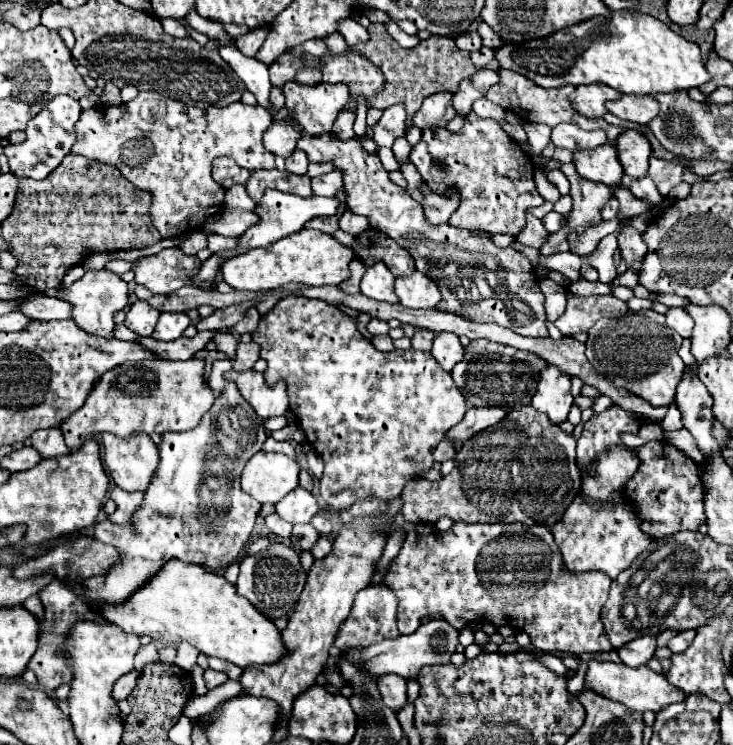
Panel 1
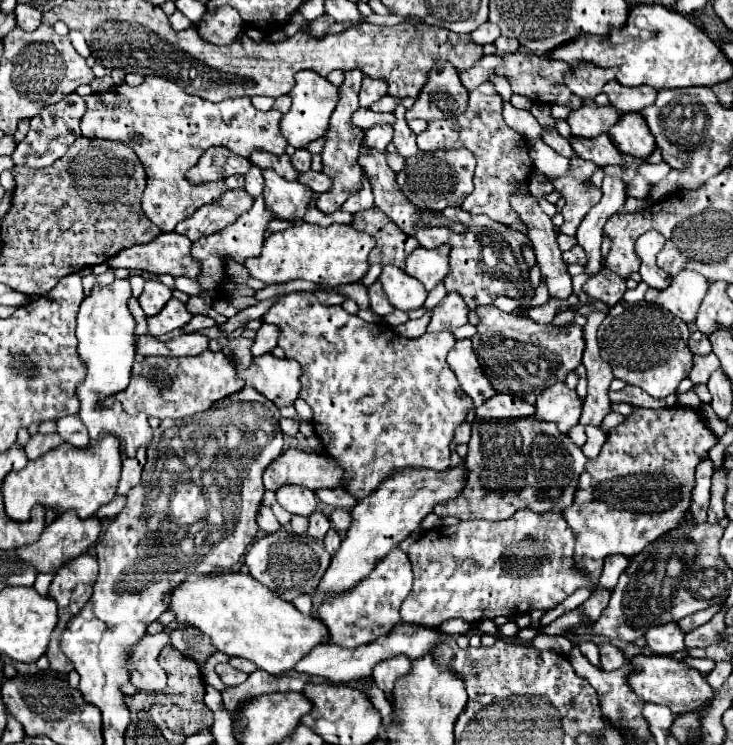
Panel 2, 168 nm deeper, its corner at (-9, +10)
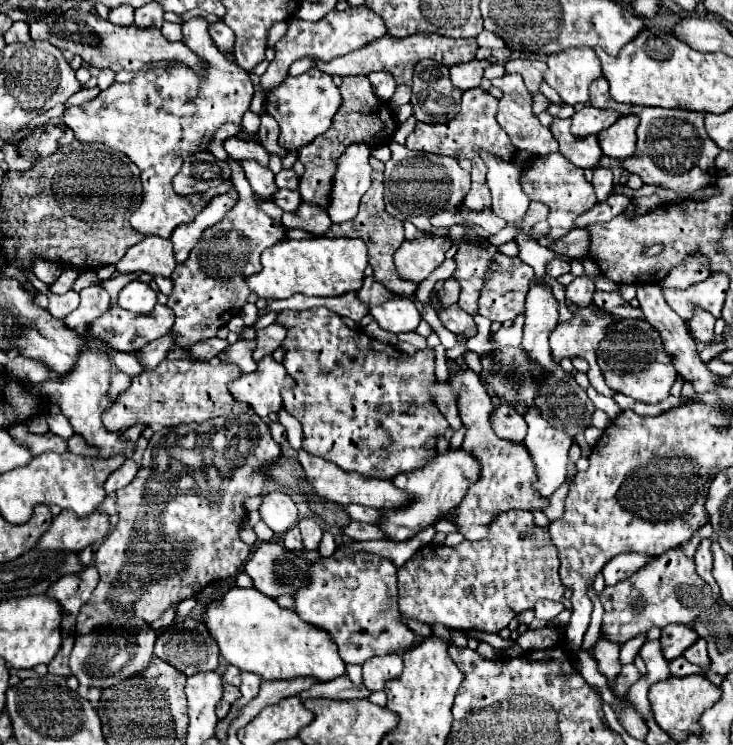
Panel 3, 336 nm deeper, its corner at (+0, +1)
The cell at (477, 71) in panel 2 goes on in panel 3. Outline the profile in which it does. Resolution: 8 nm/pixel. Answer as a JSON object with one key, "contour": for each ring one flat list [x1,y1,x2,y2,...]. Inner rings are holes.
{"contour":[[469,60,469,62,461,62,457,66,451,68,451,80,453,86,461,88,461,90,471,90,481,86,483,80,483,70,491,64,491,60]]}

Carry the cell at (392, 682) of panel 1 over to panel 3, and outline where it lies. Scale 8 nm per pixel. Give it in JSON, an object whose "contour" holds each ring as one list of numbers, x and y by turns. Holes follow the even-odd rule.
{"contour":[[387,654,385,658,369,658,369,662,363,664,363,682,371,692,383,690,385,682,397,678,401,670,403,660,399,654]]}

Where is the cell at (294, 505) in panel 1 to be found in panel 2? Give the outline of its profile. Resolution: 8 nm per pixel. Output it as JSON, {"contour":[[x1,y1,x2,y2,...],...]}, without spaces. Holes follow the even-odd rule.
{"contour":[[286,485,278,489,276,499,292,515,310,515,318,507,316,493,312,489,298,487,298,485]]}

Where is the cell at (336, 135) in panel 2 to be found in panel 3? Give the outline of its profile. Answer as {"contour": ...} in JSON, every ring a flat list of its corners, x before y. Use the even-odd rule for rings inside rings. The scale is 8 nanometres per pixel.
{"contour":[[345,76,343,84,339,86,339,92,343,96,343,104,339,114,333,120,331,130,317,136,309,146,303,146,301,150,297,150,297,156,305,166,305,174,301,176,301,184,299,184,301,198,309,204,321,206,323,210,327,210,329,206,329,190,331,190,331,178,333,178,331,166,335,158,339,158,345,152,347,144,365,142,373,146,383,146,393,140,393,134,397,130,397,120,389,102,381,102,373,94,373,86,369,86,367,76]]}

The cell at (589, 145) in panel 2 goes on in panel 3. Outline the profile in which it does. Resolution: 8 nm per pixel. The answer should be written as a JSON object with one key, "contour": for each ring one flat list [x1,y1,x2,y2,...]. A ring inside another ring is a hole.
{"contour":[[555,118,551,124,551,132,559,142,559,152,579,168,595,168,599,164,599,158,603,156,597,144,597,136,573,138,569,126,571,120,561,118]]}

